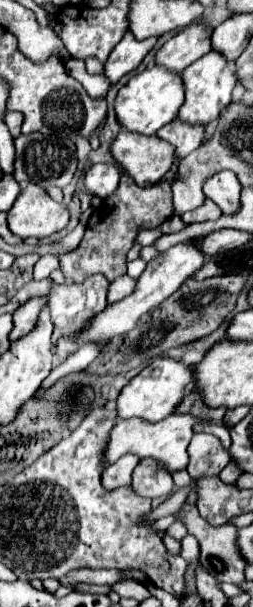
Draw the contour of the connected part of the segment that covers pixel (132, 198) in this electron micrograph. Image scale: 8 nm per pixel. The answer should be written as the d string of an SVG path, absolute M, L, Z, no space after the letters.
M123 173L115 195L103 199L101 207L97 207L91 215L85 237L79 243L79 247L75 251L69 251L67 255L59 255L63 275L73 279L75 283L81 283L95 273L105 275L109 281L125 275L125 257L131 249L133 239L137 237L137 231L153 229L173 213L171 181L173 179L161 181L151 187L137 187L135 181Z

